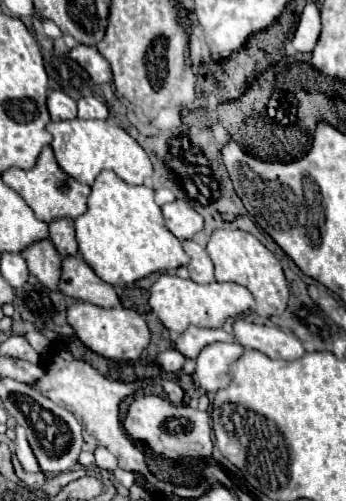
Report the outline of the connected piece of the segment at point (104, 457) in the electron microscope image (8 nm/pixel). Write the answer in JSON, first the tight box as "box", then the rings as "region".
{"box":[94,447,116,471],"region":[[[98,447],[98,449],[94,451],[94,457],[96,457],[96,465],[98,465],[100,469],[108,469],[108,471],[114,471],[114,469],[116,469],[116,457],[114,457],[108,449]]]}

